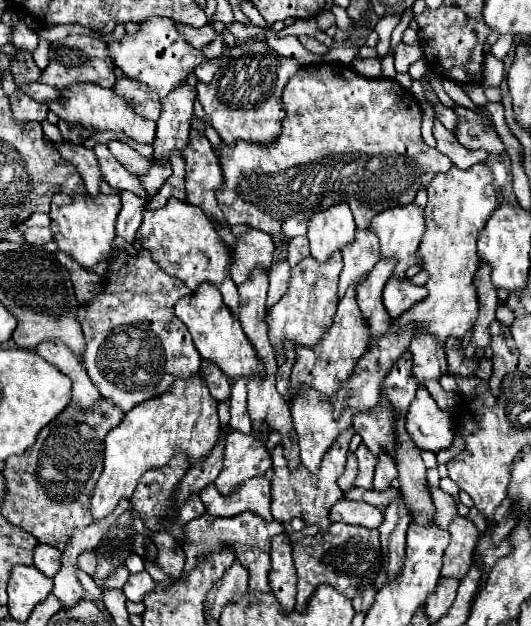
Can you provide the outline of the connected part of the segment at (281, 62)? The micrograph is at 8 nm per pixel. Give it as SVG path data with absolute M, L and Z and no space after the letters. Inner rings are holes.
M248 39L230 49L230 57L214 73L210 85L198 81L196 97L202 103L210 125L218 131L226 145L234 147L238 141L268 145L280 135L280 125L284 119L280 97L282 89L286 79L290 79L290 73L296 73L298 69L300 65L296 59L280 57L262 39Z

